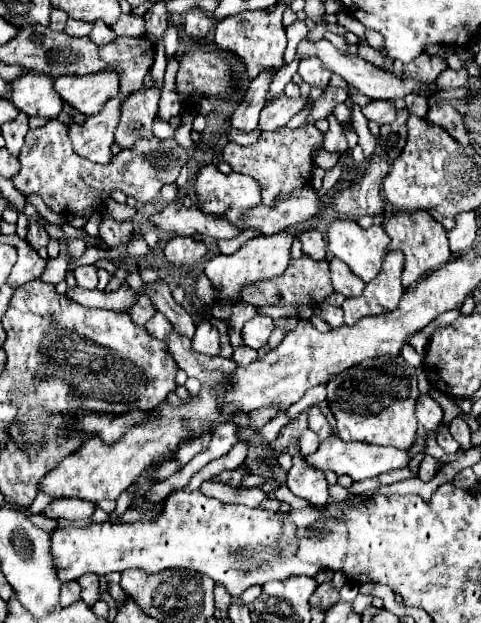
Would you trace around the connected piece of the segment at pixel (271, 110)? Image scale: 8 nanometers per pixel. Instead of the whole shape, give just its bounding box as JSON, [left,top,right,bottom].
[260,95,308,131]

